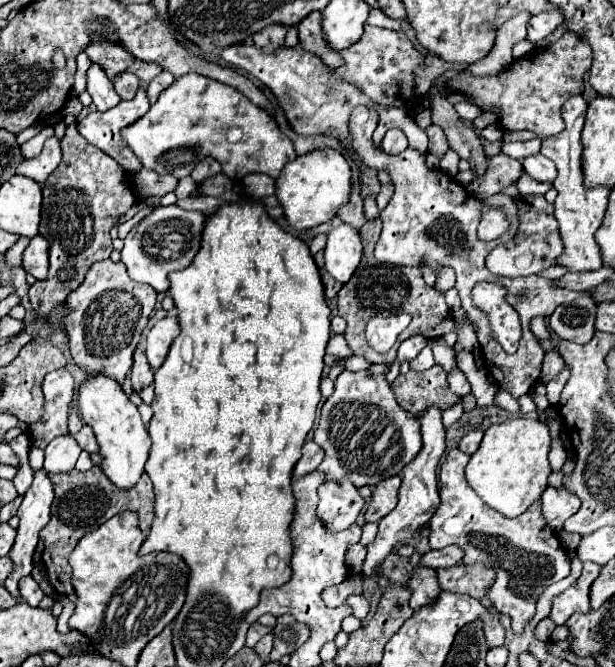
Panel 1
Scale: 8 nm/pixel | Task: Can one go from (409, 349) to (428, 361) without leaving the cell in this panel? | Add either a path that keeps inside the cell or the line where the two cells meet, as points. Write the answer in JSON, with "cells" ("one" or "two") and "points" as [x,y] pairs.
{"cells":"two","points":[[410,363],[428,345]]}

